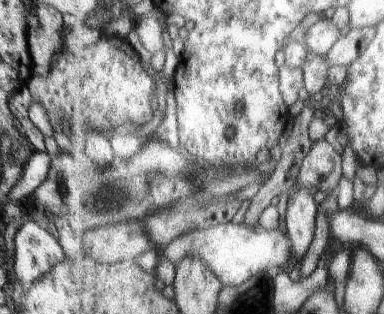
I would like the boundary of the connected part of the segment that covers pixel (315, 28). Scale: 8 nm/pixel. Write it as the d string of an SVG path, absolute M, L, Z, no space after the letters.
M322 17L306 32L306 45L313 54L326 57L343 38L343 30L332 19Z

